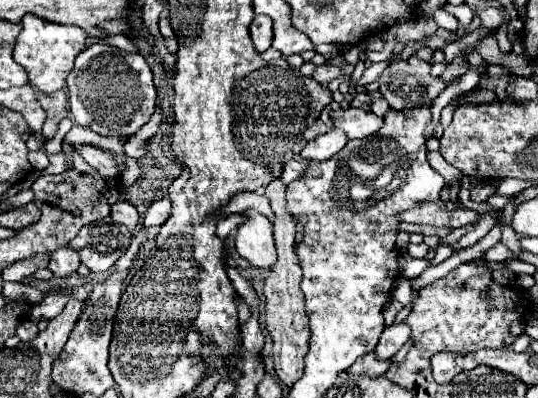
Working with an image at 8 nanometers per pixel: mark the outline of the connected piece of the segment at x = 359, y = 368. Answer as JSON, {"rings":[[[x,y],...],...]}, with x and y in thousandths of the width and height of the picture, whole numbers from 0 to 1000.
{"rings":[[[686,887],[686,892],[678,892],[675,902],[664,902],[649,927],[645,927],[645,937],[652,937],[652,942],[682,942],[682,947],[704,947],[704,942],[712,942],[719,927],[723,927],[723,917],[727,917],[727,907],[704,907],[704,902],[697,902],[697,887]]]}

